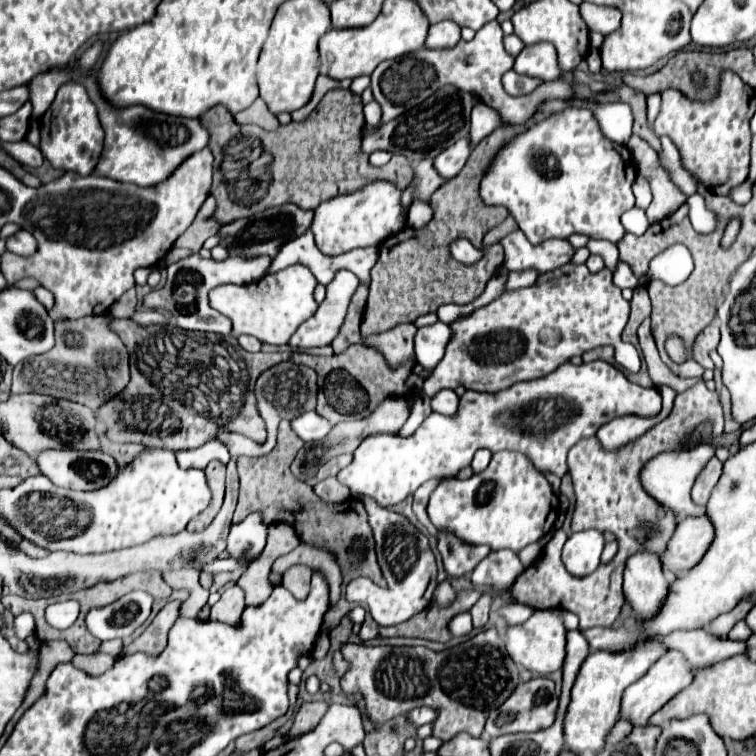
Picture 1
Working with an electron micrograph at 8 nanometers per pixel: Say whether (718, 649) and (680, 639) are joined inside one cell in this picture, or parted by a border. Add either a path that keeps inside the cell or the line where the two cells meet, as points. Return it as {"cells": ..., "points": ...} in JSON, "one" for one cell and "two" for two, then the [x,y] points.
{"cells":"one","points":[[699,638]]}

